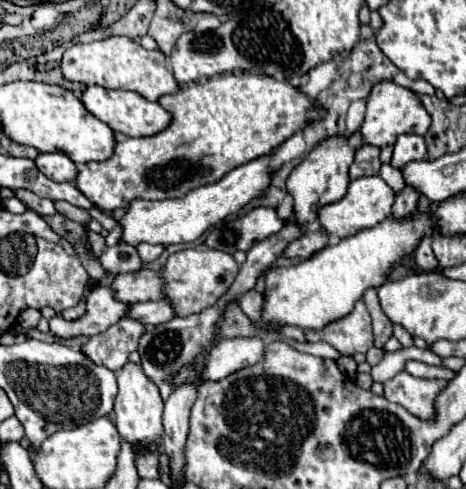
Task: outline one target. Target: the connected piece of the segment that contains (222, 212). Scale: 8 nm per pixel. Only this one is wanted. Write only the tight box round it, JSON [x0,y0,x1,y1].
[120,154,272,244]

